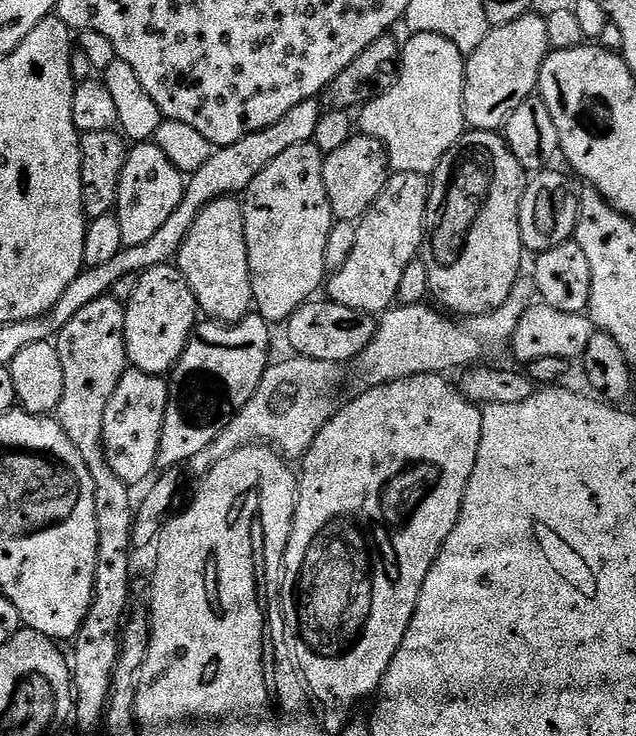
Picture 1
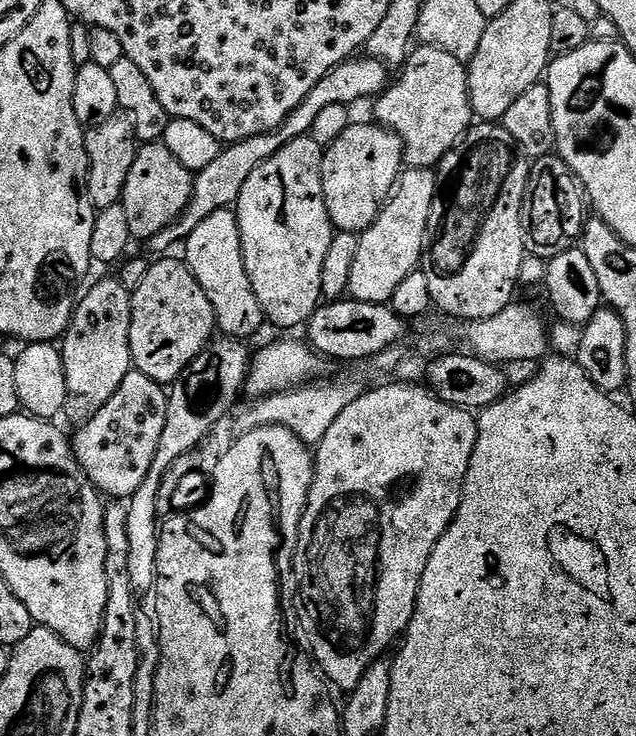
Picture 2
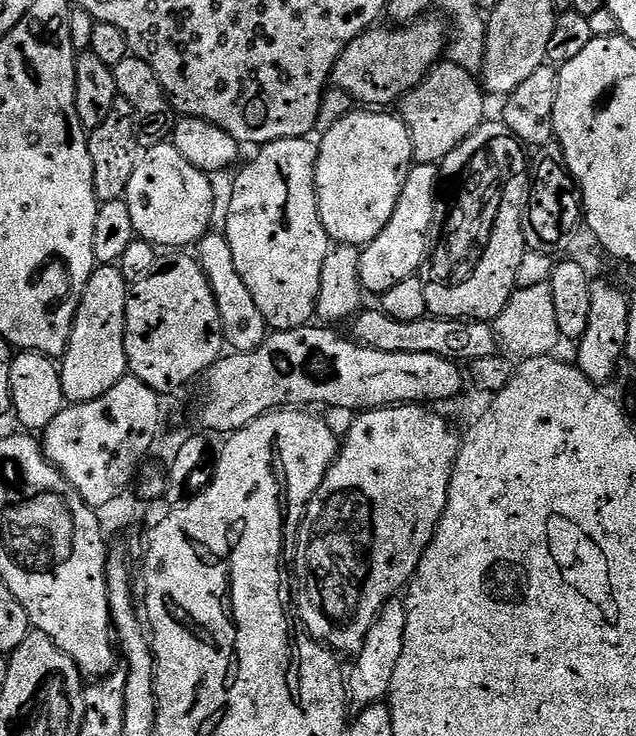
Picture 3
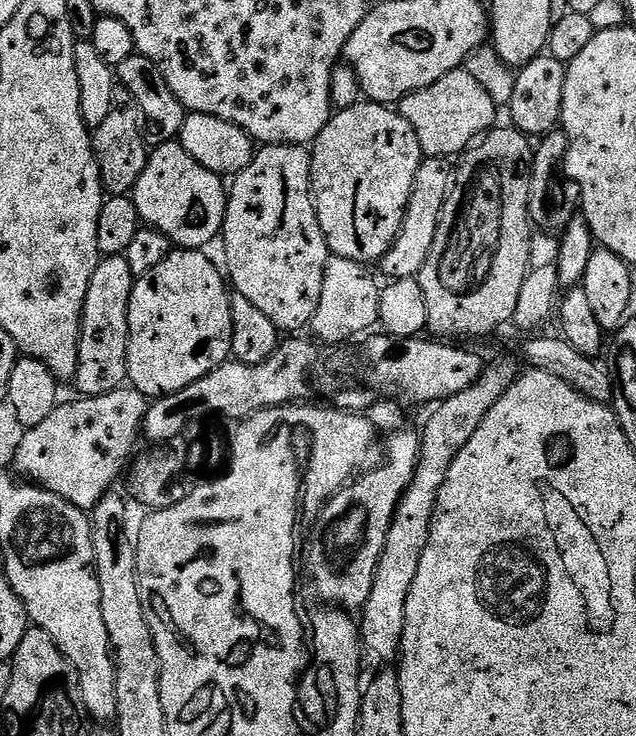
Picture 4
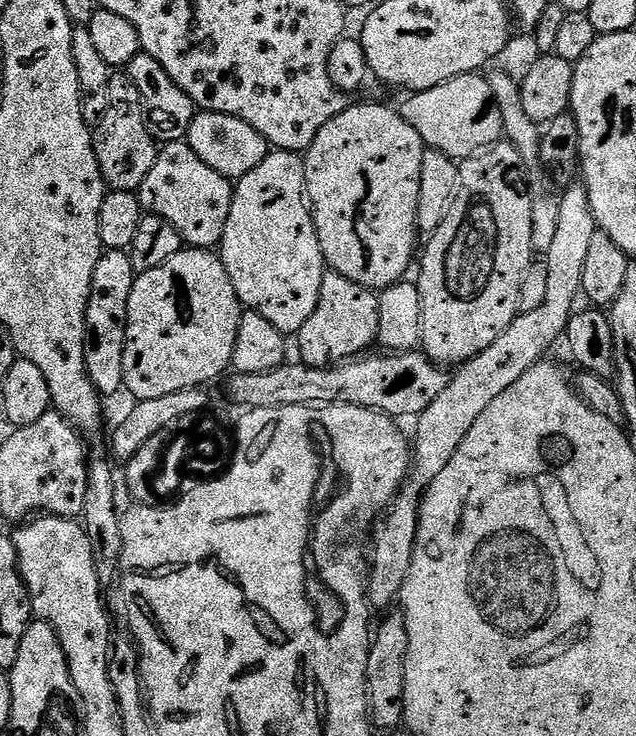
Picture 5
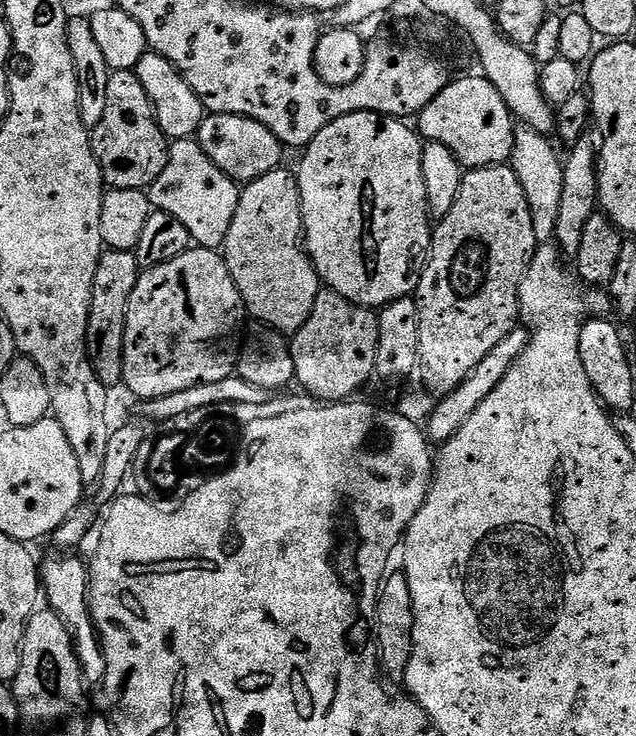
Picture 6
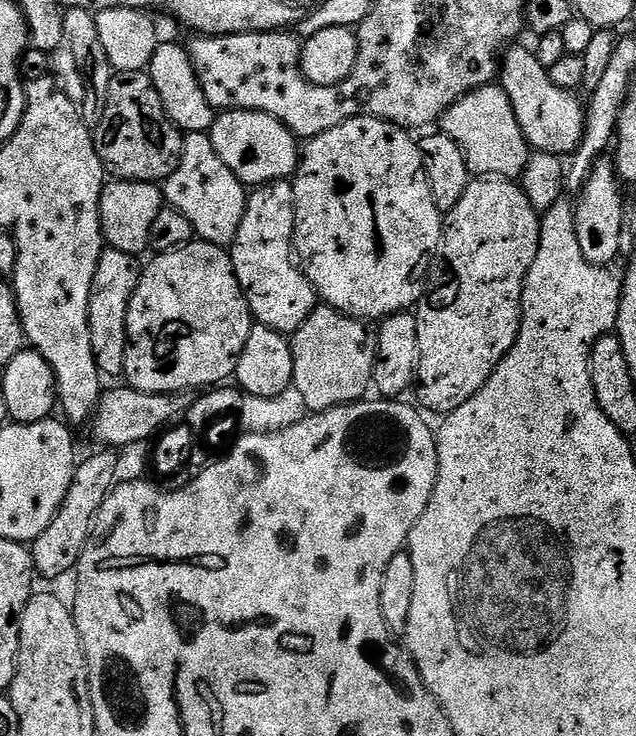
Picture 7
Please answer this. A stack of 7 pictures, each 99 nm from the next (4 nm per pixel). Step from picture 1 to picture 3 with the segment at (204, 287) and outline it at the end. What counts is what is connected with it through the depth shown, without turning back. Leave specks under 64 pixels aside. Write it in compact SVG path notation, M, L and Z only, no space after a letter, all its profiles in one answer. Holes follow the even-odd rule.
M209 231L208 235L200 239L198 259L202 270L208 275L210 290L214 290L214 298L218 302L225 345L232 352L258 350L258 346L262 346L262 342L270 335L270 329L266 318L262 318L262 310L258 310L250 290L246 290L246 282L242 282L238 269L234 266L234 254L230 252L230 242L219 231Z

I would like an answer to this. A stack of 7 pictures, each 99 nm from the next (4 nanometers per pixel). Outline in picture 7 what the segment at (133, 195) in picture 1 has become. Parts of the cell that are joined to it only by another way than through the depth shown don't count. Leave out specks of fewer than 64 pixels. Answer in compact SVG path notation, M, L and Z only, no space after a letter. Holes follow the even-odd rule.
M189 132L185 135L182 154L174 174L163 181L164 199L171 207L186 214L193 233L208 244L230 246L238 234L238 226L242 226L242 214L246 214L249 193L241 182L218 158L218 150L214 150L214 142L208 132Z

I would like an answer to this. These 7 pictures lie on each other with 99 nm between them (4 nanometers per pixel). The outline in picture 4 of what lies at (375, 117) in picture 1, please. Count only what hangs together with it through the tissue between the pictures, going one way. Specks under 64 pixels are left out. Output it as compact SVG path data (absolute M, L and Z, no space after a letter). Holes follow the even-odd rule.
M457 70L434 82L434 86L426 86L426 90L411 92L400 101L398 111L410 126L414 126L418 146L425 157L453 158L473 147L497 123L498 105L468 72Z

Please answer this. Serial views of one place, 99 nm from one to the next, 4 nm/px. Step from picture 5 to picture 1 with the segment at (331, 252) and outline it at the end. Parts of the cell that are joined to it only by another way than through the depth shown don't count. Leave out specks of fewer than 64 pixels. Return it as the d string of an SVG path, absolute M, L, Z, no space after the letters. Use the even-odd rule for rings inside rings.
M354 134L346 142L346 146L338 146L338 150L327 153L324 157L324 181L333 217L336 220L359 221L382 194L389 175L388 151L375 136Z

